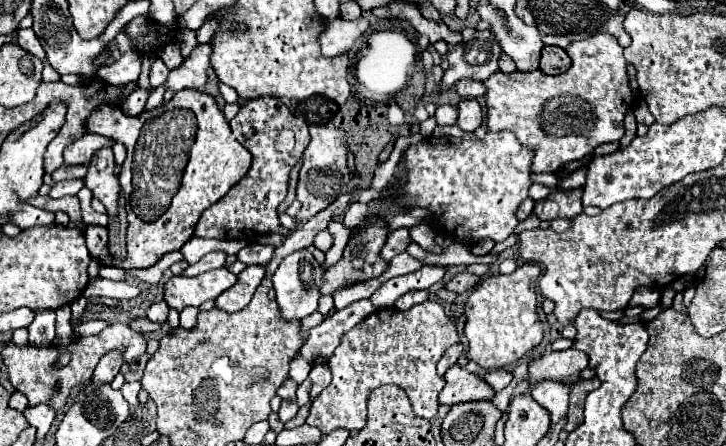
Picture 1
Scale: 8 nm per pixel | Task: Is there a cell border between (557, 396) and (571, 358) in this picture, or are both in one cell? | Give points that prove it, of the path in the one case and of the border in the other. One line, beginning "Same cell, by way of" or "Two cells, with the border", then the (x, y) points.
Two cells, with the border (531, 385), (537, 383), (538, 381), (541, 381), (542, 379), (553, 379), (562, 383), (567, 383), (571, 386)

